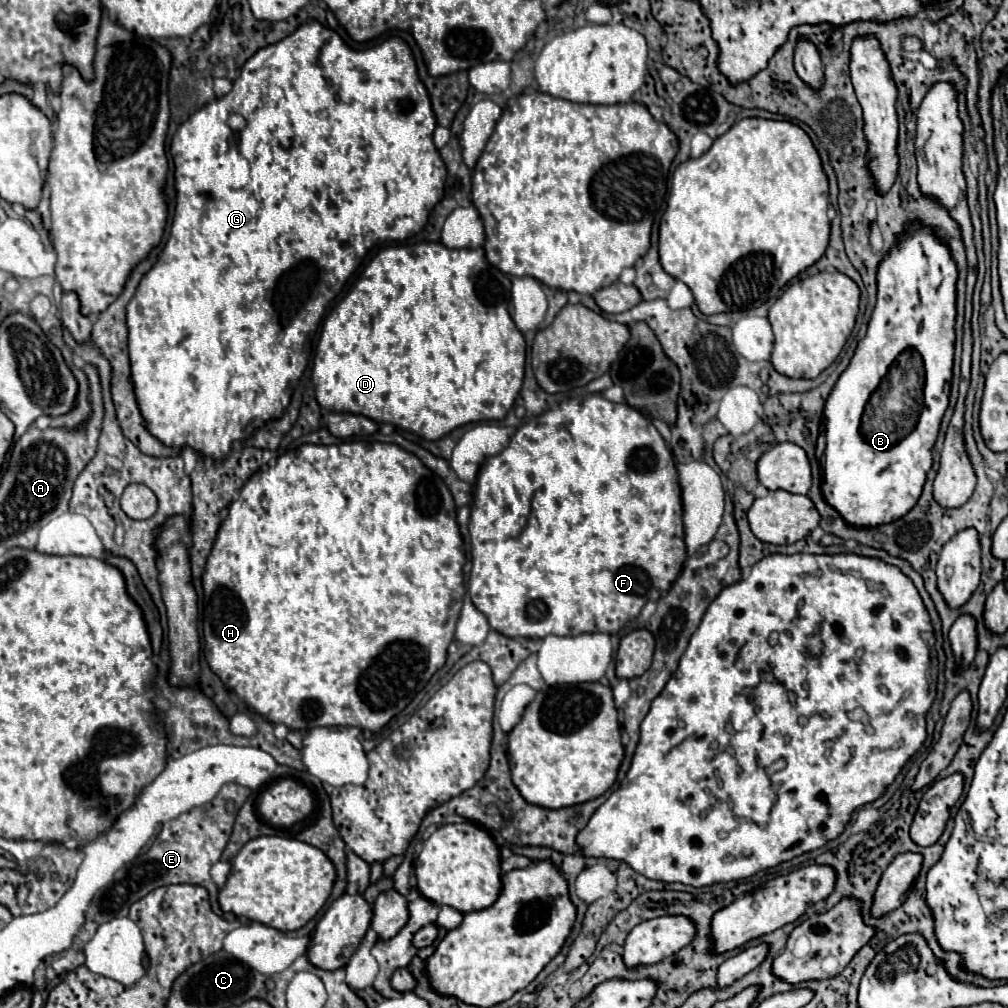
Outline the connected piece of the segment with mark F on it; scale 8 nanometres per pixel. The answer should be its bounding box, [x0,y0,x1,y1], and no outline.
[469,396,685,638]

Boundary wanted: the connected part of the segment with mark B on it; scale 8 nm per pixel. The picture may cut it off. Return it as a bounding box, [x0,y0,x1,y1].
[817,222,957,528]

